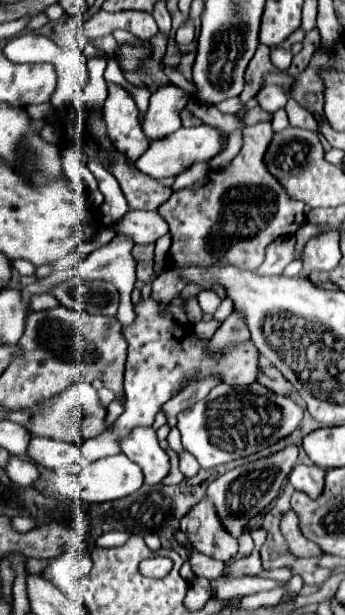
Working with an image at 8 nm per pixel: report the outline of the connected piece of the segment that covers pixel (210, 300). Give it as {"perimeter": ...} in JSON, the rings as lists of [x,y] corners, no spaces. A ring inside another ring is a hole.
{"perimeter":[[[201,292],[197,298],[199,298],[201,310],[203,310],[205,314],[213,314],[213,312],[217,310],[217,306],[221,304],[221,298],[219,298],[217,294],[213,294],[213,292]]]}

